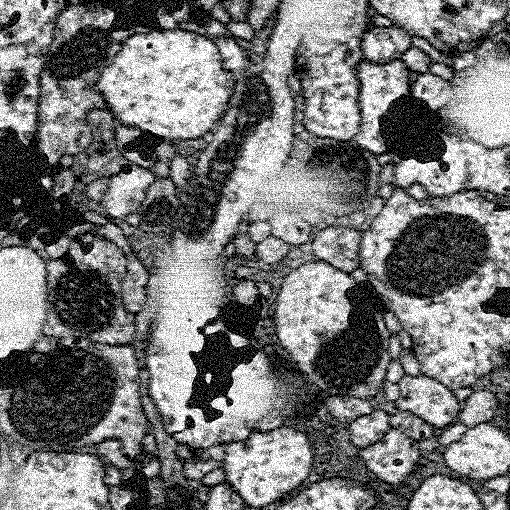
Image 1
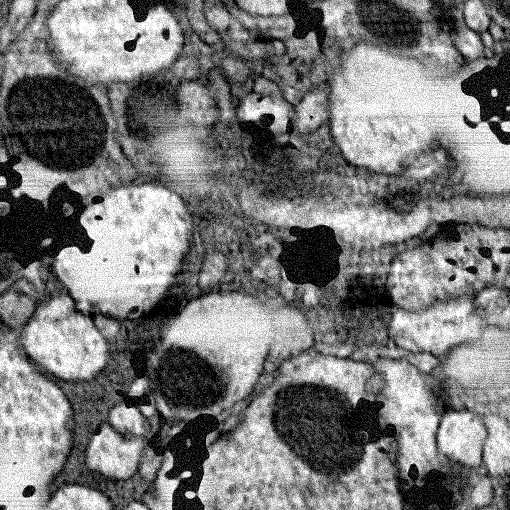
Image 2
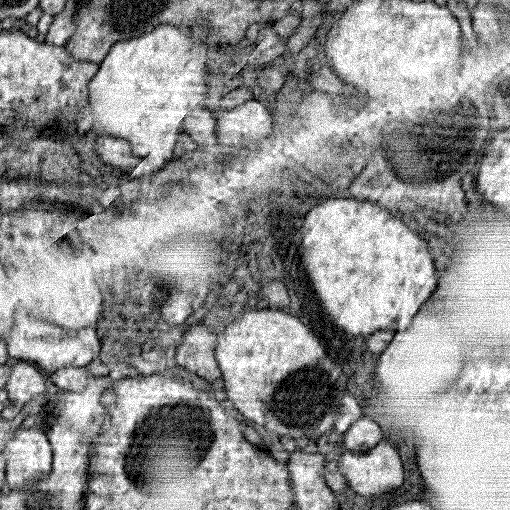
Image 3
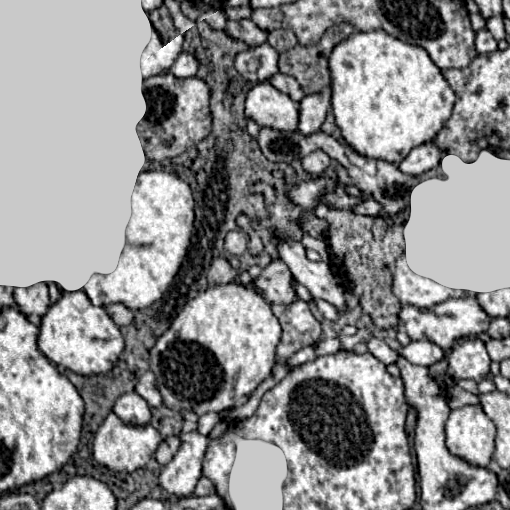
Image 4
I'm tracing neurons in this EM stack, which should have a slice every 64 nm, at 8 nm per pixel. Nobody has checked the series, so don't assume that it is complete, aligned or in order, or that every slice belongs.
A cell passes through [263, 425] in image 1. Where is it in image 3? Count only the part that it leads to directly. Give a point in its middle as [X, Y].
[376, 343]

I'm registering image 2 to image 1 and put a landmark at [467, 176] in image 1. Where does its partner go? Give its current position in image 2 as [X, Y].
[402, 427]

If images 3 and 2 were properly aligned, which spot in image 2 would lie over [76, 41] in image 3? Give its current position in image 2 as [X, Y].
[455, 57]

